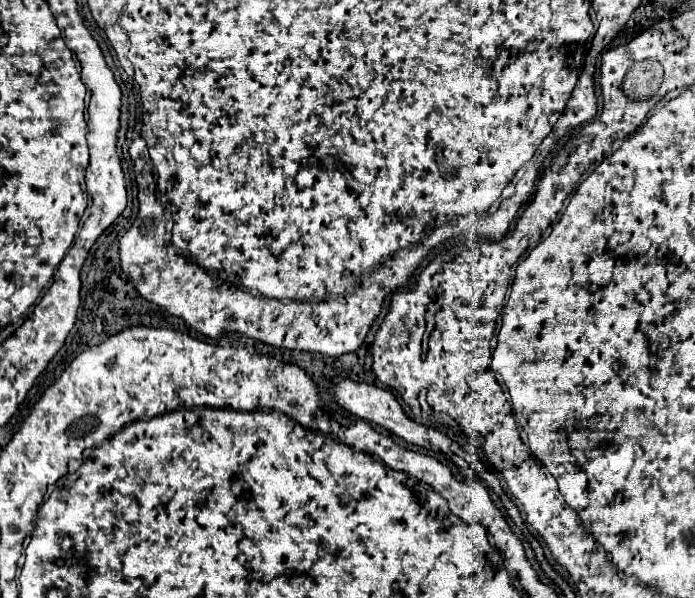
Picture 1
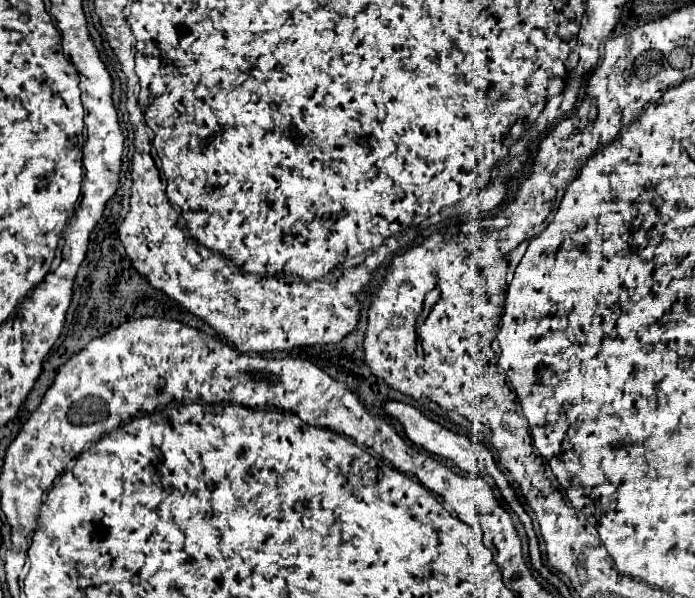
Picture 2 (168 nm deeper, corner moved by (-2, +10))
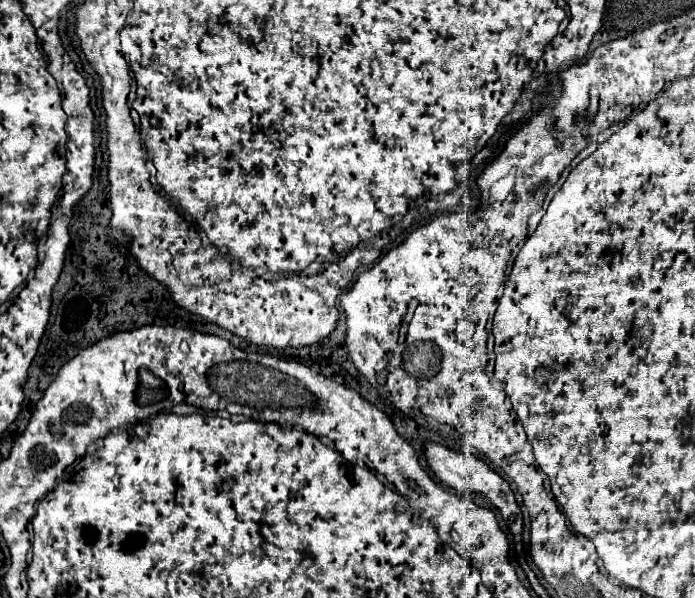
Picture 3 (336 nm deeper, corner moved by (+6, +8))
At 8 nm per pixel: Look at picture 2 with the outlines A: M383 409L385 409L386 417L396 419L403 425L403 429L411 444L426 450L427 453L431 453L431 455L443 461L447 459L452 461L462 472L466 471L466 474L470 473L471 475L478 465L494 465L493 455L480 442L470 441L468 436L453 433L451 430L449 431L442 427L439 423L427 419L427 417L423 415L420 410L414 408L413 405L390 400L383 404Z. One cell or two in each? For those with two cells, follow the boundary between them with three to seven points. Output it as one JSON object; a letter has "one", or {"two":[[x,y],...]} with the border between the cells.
{"A":"one"}

